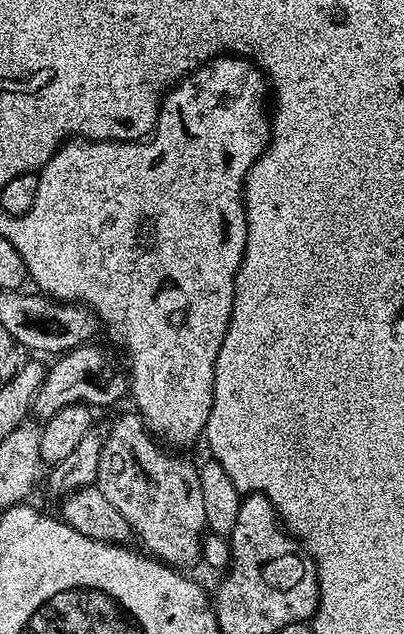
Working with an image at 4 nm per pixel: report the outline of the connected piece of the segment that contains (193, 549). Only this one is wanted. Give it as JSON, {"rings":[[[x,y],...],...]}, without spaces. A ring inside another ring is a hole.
{"rings":[[[122,417],[111,427],[110,434],[105,434],[96,484],[100,491],[104,491],[112,507],[116,507],[116,511],[128,519],[131,534],[142,540],[141,548],[149,556],[163,561],[173,569],[190,571],[194,564],[202,561],[202,539],[207,532],[204,494],[200,492],[198,482],[199,466],[182,457],[173,457],[165,451],[170,452],[155,440],[140,417]]]}

